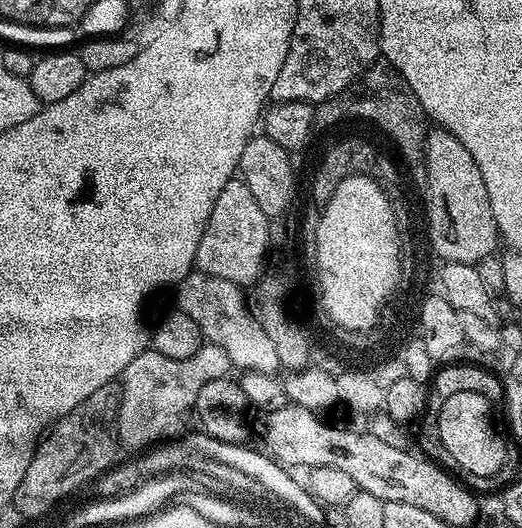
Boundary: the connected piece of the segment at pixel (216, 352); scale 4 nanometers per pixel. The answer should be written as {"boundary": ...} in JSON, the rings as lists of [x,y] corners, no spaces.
{"boundary":[[[201,345],[199,351],[190,359],[169,359],[157,349],[147,348],[139,353],[126,367],[124,412],[121,418],[121,432],[128,445],[149,447],[159,446],[169,439],[181,436],[184,420],[195,410],[198,393],[210,380],[229,376],[234,366],[230,355],[222,347]]]}

